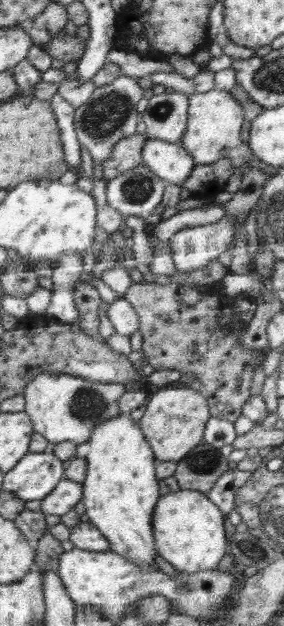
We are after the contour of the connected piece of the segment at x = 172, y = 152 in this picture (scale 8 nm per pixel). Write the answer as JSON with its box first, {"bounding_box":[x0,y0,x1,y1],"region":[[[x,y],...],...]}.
{"bounding_box":[143,138,197,189],"region":[[[148,138],[143,149],[143,164],[148,165],[158,178],[175,184],[177,189],[197,165],[192,155],[180,143],[156,138]]]}

